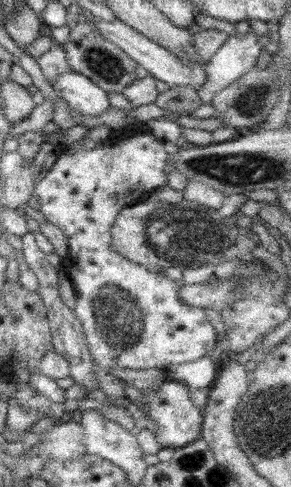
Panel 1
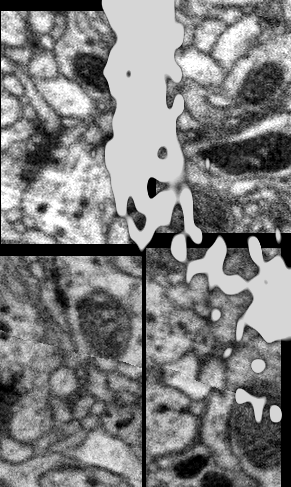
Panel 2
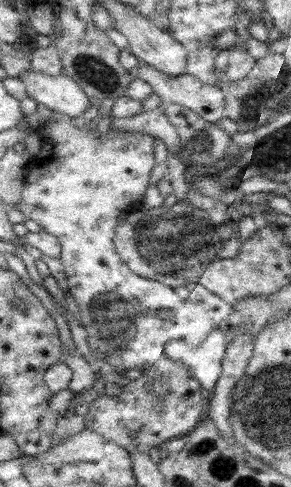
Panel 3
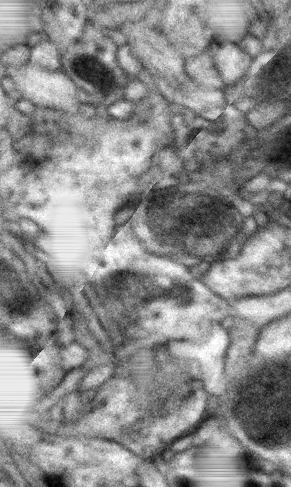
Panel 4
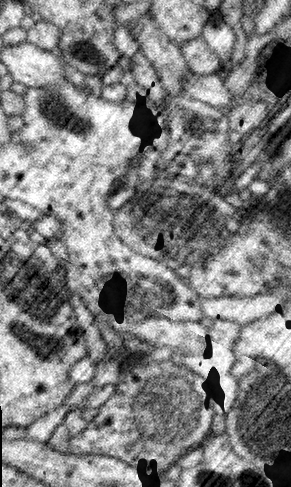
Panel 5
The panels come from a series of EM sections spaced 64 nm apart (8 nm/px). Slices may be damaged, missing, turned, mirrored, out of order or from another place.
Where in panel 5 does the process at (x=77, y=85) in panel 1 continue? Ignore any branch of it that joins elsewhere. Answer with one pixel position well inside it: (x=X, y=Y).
(x=29, y=65)

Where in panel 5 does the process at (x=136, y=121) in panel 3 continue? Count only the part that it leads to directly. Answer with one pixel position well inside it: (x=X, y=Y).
(x=143, y=68)

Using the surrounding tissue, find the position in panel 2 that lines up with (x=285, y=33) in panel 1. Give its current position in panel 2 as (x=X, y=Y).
(x=287, y=20)

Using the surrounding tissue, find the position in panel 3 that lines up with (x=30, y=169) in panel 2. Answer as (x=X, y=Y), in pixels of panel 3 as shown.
(x=34, y=171)

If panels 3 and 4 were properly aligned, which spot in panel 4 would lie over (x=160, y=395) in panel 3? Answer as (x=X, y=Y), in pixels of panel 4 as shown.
(x=162, y=396)

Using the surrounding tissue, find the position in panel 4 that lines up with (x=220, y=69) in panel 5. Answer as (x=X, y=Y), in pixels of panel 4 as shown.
(x=224, y=87)

